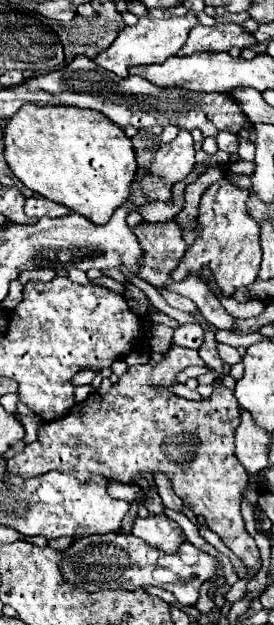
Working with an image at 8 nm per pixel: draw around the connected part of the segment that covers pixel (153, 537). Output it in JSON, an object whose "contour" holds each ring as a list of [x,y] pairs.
{"contour":[[[163,514],[149,516],[149,518],[137,518],[131,534],[163,552],[177,552],[179,546],[185,542],[185,534],[179,528],[179,524],[169,520]]]}

